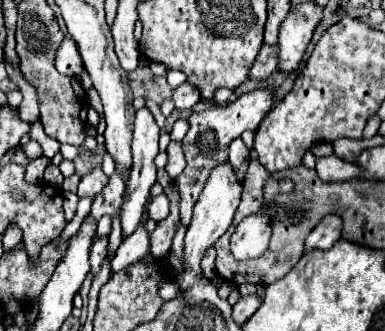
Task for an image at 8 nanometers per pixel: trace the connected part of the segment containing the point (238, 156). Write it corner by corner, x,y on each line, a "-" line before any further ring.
234,139
228,147
228,161
232,163
234,169
238,169
244,163
244,159
248,159
248,153
250,153
250,149
244,145
244,141

